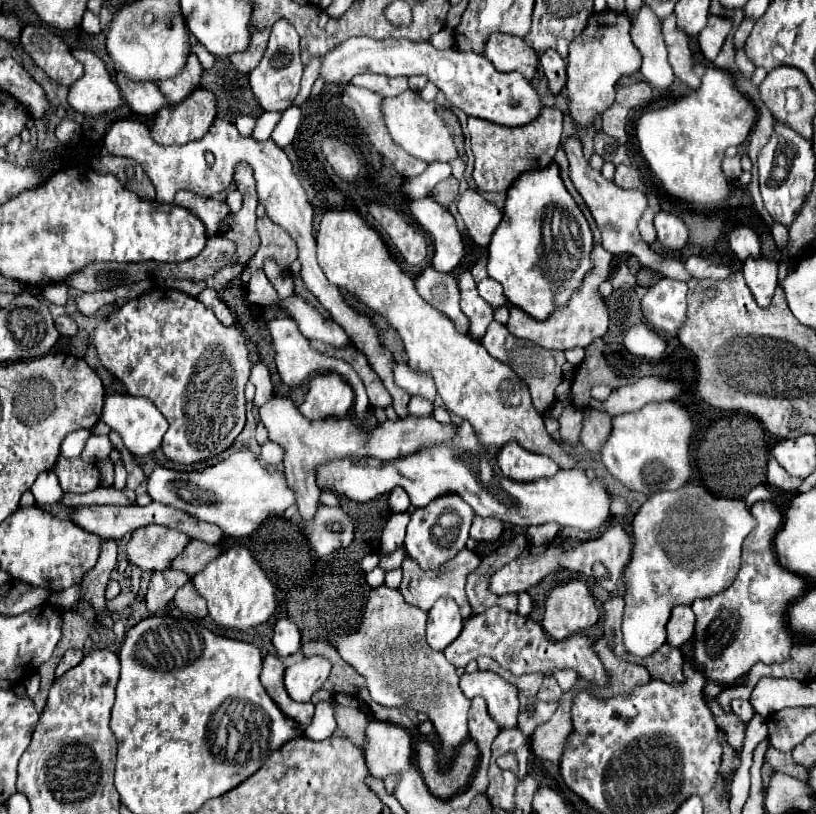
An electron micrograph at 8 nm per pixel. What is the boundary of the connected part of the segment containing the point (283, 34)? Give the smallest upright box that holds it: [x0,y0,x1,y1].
[248,19,304,111]

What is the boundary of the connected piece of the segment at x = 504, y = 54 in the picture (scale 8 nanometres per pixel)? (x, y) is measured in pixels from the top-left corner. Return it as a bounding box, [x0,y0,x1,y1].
[482,33,538,81]

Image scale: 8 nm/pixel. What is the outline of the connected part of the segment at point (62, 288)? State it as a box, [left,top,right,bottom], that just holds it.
[40,283,68,305]

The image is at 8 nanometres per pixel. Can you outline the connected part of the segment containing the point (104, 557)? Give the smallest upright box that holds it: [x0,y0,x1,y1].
[80,539,116,613]

